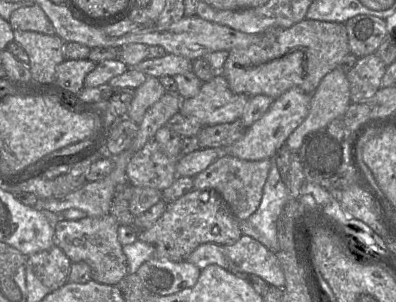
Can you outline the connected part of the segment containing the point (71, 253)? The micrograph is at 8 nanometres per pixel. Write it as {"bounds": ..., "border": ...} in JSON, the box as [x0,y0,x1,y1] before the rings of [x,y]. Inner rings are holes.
{"bounds":[54,215,128,285],"border":[[[111,215],[103,217],[86,216],[79,220],[60,219],[54,229],[55,244],[62,249],[72,263],[86,262],[96,282],[117,285],[128,275],[127,258],[118,240],[119,223]]]}

